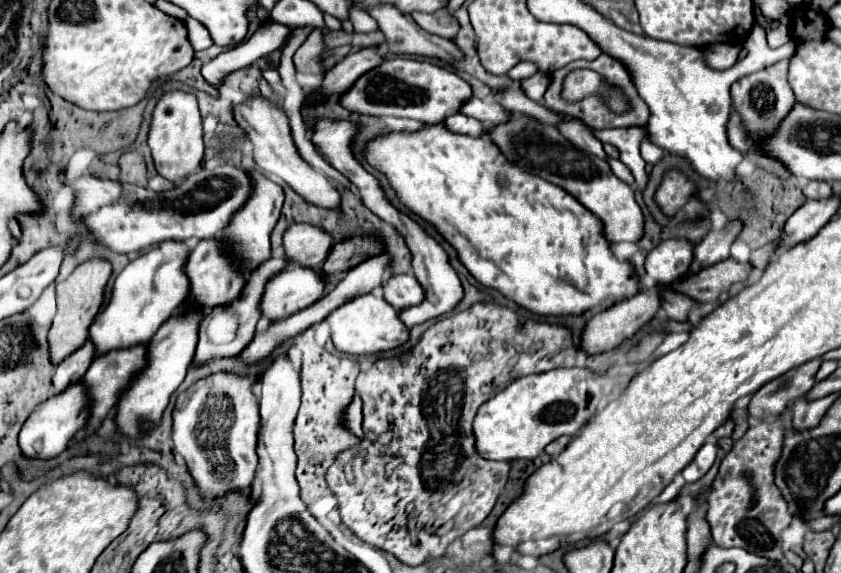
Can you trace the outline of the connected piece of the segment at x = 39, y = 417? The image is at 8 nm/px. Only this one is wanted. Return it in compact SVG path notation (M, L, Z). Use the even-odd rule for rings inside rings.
M82 383L70 385L64 393L44 401L42 407L26 419L18 437L22 455L26 459L42 459L42 461L58 457L66 449L68 439L84 429L86 419L88 419L88 397L86 397L84 385Z

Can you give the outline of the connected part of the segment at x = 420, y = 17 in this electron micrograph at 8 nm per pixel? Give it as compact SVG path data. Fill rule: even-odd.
M442 7L436 13L418 13L416 11L412 13L412 17L424 31L432 35L440 35L444 39L454 39L460 29L458 19L448 11L448 7Z

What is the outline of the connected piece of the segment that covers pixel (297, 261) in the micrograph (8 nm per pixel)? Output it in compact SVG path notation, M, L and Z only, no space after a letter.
M300 223L286 229L282 237L282 247L284 257L288 257L288 265L316 269L326 259L332 247L332 237L328 237L328 233L318 227Z

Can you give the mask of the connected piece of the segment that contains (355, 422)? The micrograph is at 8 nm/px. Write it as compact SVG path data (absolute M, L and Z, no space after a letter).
M354 395L350 407L346 409L346 425L350 427L350 431L360 437L360 425L362 425L362 401L358 395Z

